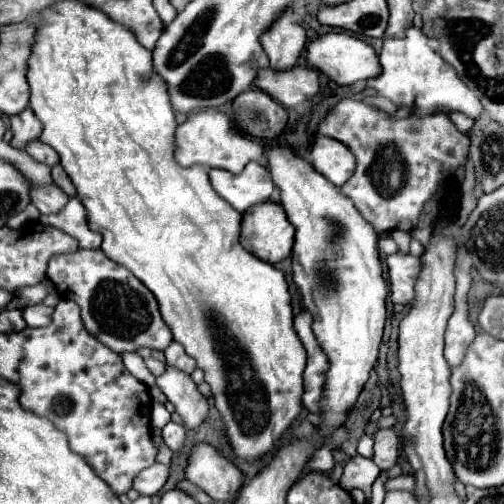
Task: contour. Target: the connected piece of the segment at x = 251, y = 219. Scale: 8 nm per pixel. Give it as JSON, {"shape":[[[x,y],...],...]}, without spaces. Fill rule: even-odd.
{"shape":[[[279,203],[255,205],[243,217],[241,239],[247,241],[247,249],[261,261],[279,263],[291,255],[295,227],[289,223],[285,209]]]}

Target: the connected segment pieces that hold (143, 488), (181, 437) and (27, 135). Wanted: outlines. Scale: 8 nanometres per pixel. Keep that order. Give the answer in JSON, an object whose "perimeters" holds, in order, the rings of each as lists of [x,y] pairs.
{"perimeters":[[[[155,463],[155,465],[143,469],[135,477],[133,487],[139,491],[139,495],[155,495],[157,491],[161,491],[167,477],[169,477],[169,467],[165,467],[161,463]]],[[[169,421],[165,427],[163,427],[163,441],[165,445],[171,449],[171,451],[179,451],[183,441],[185,441],[185,427],[175,423],[175,421]]],[[[27,107],[23,113],[19,113],[11,119],[11,131],[13,131],[11,145],[15,149],[25,149],[27,143],[39,139],[41,131],[43,131],[43,125],[37,121],[35,113]]]]}

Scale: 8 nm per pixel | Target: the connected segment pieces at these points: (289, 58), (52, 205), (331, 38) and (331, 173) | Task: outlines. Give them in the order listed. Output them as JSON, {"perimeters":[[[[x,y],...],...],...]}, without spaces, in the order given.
{"perimeters":[[[[287,7],[261,35],[261,45],[269,55],[273,69],[289,69],[289,65],[295,65],[305,43],[305,29],[295,23],[291,7]]],[[[29,181],[29,187],[31,187],[29,189],[31,203],[39,209],[39,213],[57,213],[69,201],[69,197],[55,183],[33,185]]],[[[327,33],[311,41],[307,47],[307,63],[321,69],[337,85],[353,85],[357,81],[365,81],[381,75],[381,63],[375,49],[365,41],[347,33]]],[[[325,135],[315,137],[311,145],[311,163],[337,187],[341,187],[355,169],[353,153],[341,141]]]]}

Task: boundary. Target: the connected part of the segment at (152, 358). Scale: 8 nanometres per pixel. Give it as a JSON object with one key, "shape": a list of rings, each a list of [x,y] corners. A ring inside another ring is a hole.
{"shape":[[[141,347],[141,349],[137,349],[137,353],[143,357],[147,369],[155,377],[163,373],[163,369],[165,369],[165,355],[163,355],[163,351],[155,351],[155,349],[149,349],[149,347]]]}

